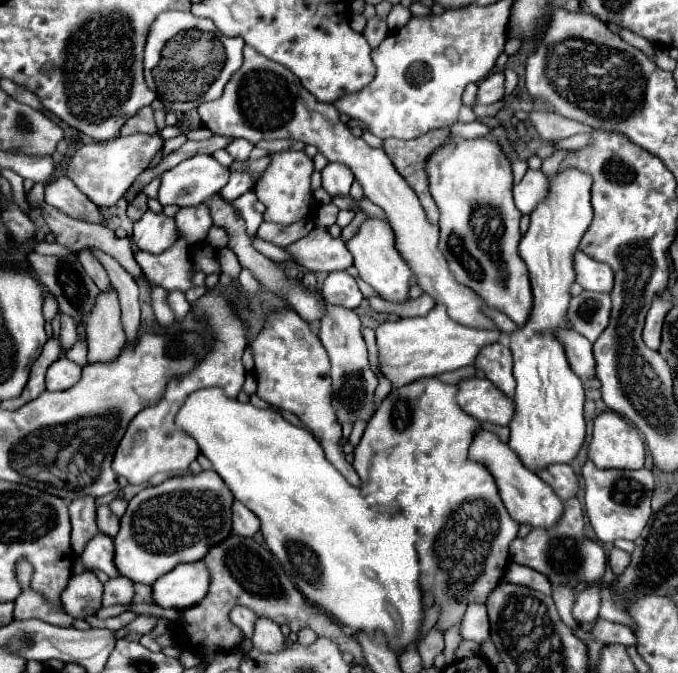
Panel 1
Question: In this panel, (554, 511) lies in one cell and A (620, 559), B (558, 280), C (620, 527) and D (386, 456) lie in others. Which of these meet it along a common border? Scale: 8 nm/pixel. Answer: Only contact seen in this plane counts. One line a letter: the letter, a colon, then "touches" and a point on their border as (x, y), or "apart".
A: apart
B: touches (520, 459)
C: apart
D: touches (493, 479)

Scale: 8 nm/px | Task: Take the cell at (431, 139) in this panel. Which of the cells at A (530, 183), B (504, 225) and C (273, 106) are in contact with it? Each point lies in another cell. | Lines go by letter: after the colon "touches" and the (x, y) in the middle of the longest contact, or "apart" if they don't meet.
A: apart
B: touches (428, 181)
C: touches (395, 168)

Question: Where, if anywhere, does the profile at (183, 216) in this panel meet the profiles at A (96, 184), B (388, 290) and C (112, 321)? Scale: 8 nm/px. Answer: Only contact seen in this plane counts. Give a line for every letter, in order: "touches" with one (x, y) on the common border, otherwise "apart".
A: apart
B: apart
C: apart

